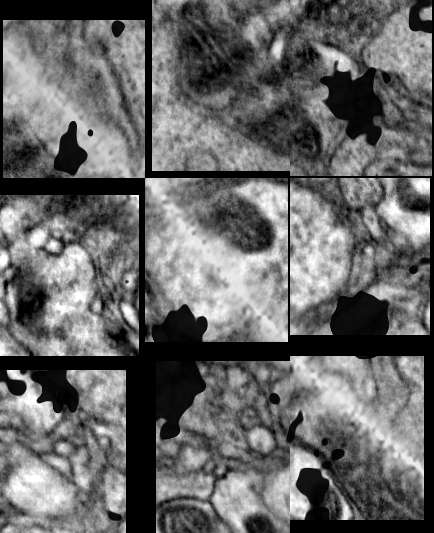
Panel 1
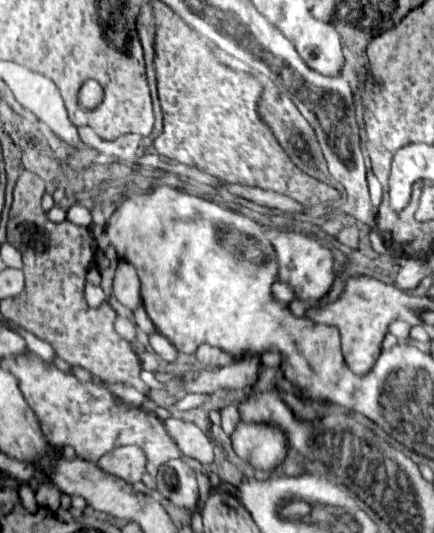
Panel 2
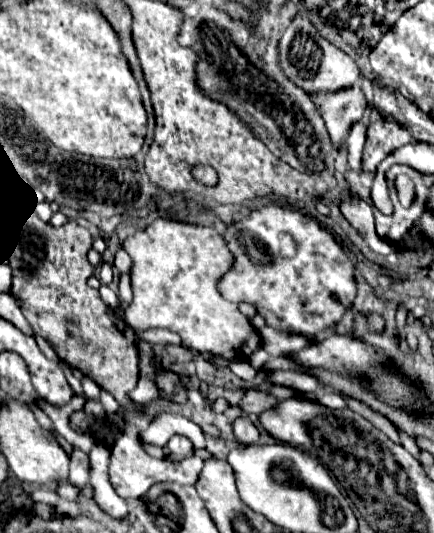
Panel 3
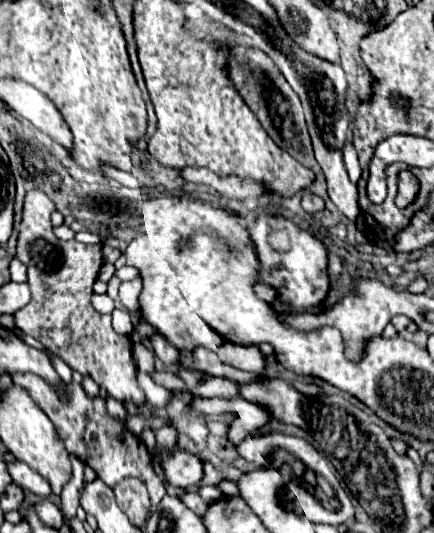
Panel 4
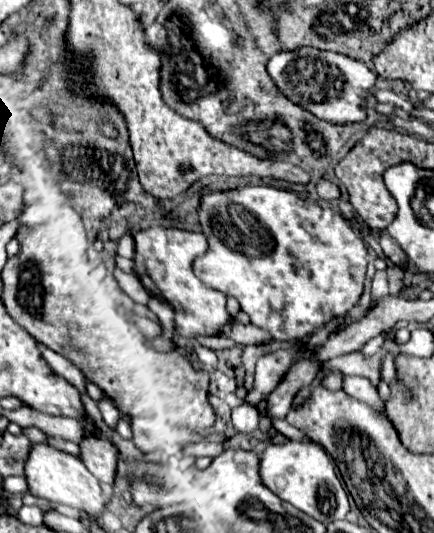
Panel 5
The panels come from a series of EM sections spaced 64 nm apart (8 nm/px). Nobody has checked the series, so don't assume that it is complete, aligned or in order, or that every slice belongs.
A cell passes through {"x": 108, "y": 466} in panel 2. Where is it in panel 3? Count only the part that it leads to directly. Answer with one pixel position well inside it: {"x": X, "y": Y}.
{"x": 133, "y": 472}

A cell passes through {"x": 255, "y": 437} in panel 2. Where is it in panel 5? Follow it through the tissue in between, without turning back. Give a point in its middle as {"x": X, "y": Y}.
{"x": 246, "y": 418}

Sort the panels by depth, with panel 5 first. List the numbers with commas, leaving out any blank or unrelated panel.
5, 1, 3, 4, 2

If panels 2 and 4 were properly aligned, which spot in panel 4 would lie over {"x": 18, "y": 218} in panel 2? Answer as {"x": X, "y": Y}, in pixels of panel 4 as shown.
{"x": 29, "y": 236}

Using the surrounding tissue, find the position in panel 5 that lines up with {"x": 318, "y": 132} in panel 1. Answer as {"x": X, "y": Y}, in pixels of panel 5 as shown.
{"x": 327, "y": 136}

